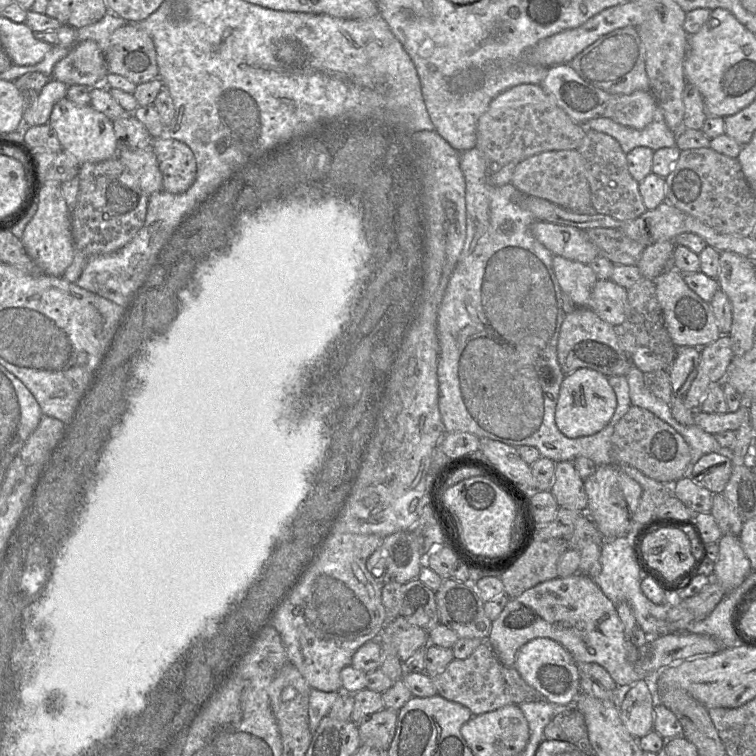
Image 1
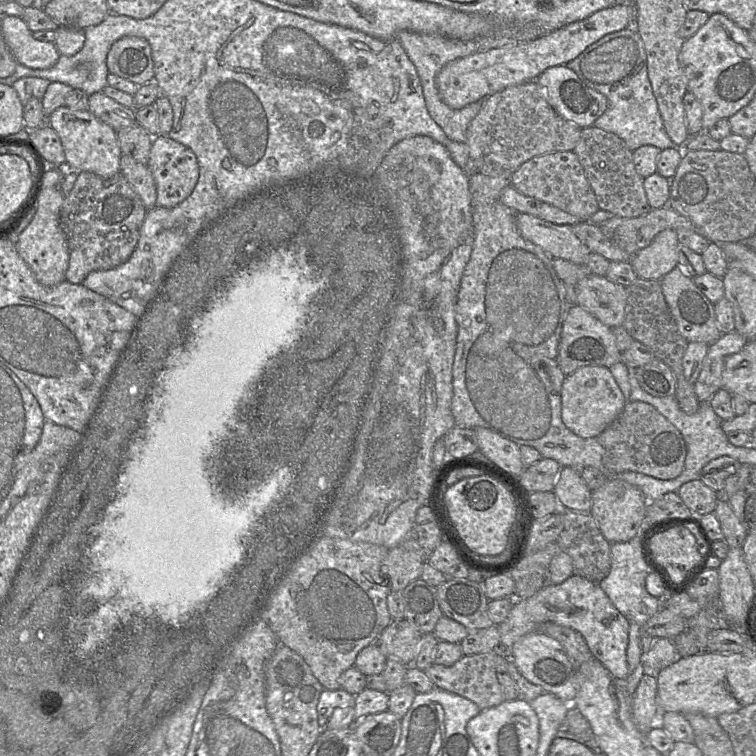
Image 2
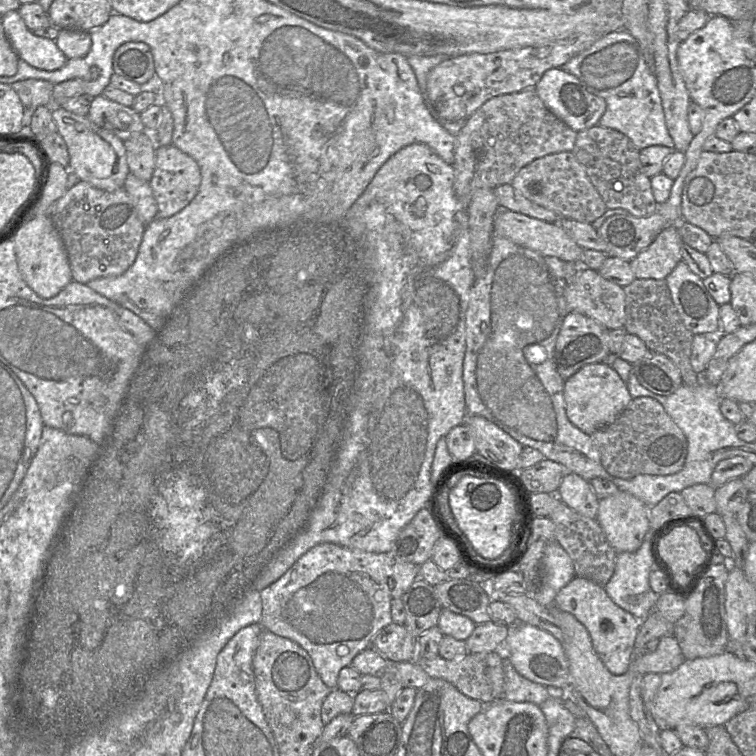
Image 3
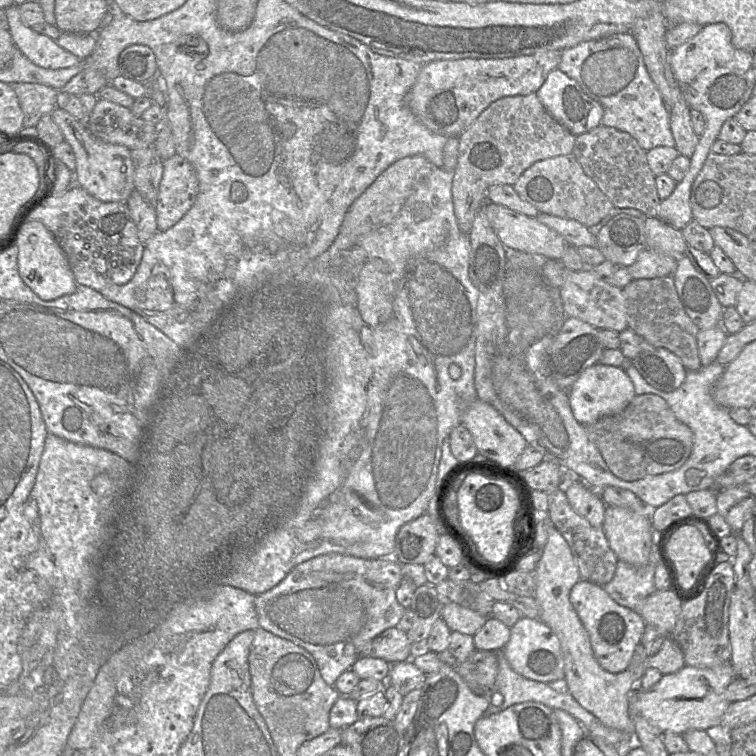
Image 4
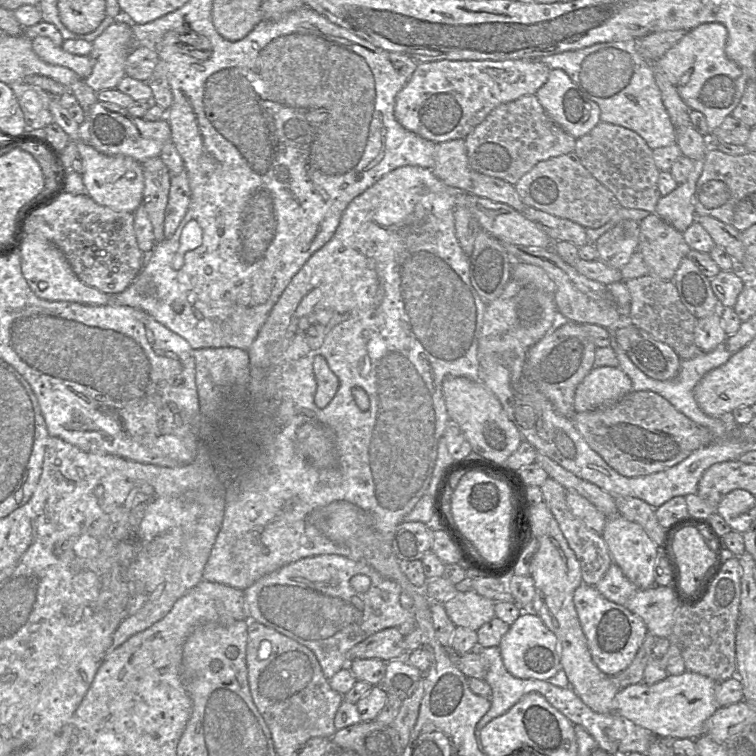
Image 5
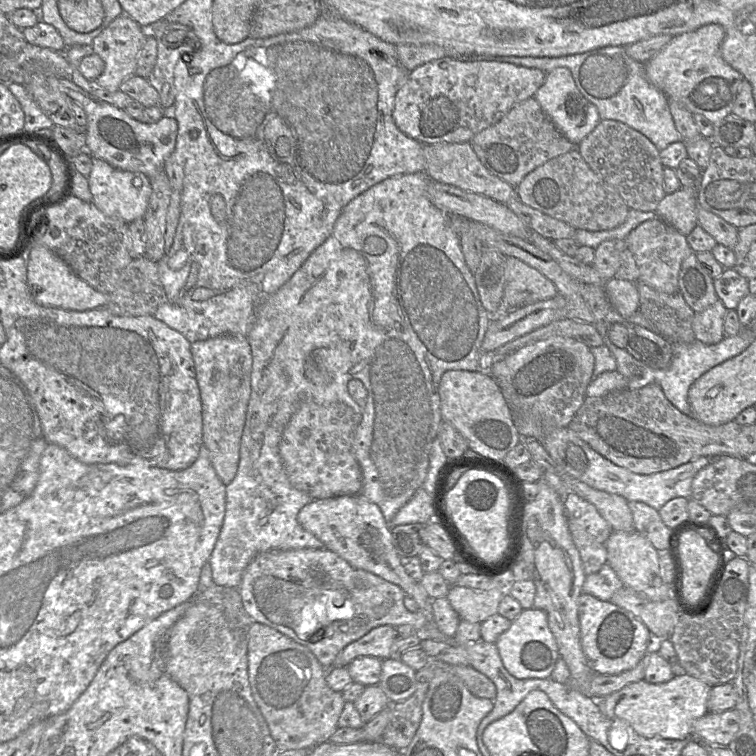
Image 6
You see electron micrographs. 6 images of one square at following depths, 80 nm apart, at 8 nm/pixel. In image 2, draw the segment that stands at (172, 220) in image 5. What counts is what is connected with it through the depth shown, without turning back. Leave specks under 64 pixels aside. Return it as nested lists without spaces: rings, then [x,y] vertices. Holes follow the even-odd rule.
[[[166,135],[153,137],[147,165],[155,181],[158,207],[179,205],[190,196],[199,179],[198,161],[192,150]]]

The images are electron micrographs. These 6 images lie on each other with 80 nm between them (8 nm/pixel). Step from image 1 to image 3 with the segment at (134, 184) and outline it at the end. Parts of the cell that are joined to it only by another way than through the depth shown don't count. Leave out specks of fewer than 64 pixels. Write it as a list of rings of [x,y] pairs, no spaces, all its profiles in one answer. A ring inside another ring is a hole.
[[[82,180],[49,207],[49,217],[66,248],[72,280],[80,284],[127,271],[136,259],[145,229],[124,188],[105,191]]]

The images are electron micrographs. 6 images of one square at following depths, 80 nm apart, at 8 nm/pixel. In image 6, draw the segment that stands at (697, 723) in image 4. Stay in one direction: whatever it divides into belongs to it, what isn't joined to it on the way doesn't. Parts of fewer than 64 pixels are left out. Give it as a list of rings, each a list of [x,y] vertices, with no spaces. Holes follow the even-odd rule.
[[[685,673],[658,684],[642,679],[596,700],[606,717],[626,721],[643,737],[685,739],[692,736],[694,721],[708,712],[710,689],[704,681]]]

